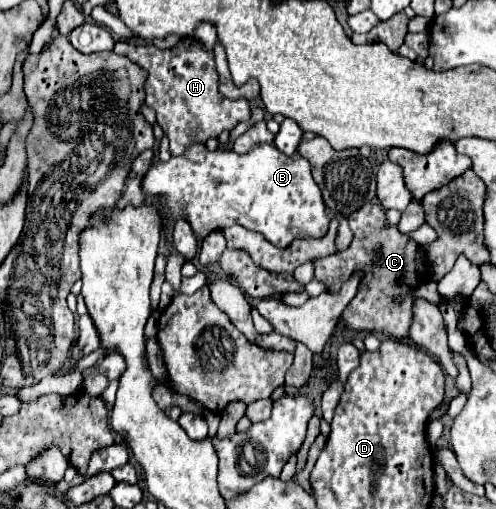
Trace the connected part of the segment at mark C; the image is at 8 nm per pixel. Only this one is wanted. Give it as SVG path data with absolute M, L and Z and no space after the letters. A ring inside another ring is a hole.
M364 204L360 210L348 216L348 222L354 234L352 244L344 252L334 252L332 256L312 260L316 272L314 278L324 282L328 286L328 292L338 292L342 282L346 282L354 272L362 270L364 276L358 286L358 294L342 312L346 328L356 332L372 332L404 342L414 320L416 296L410 294L420 284L428 282L428 264L424 260L422 248L410 238L410 234L402 234L398 226L388 226L386 214L378 204ZM396 296L400 296L400 300L396 300Z

